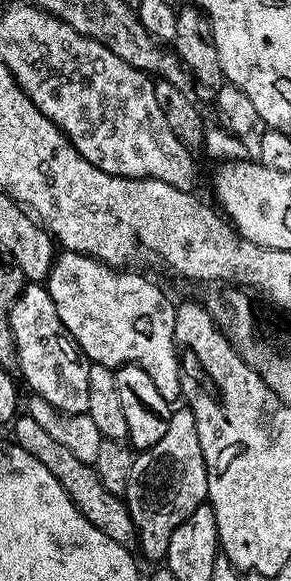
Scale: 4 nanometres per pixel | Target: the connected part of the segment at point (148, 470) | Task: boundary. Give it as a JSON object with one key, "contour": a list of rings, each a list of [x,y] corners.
{"contour":[[[186,407],[175,410],[170,419],[170,427],[166,427],[166,435],[154,443],[154,447],[137,452],[134,456],[134,467],[130,467],[130,483],[126,483],[123,498],[128,502],[128,510],[136,528],[136,541],[148,561],[163,562],[168,555],[170,535],[199,505],[208,499],[208,476],[206,475],[206,459],[202,457],[202,443],[198,443],[198,423],[194,423],[194,415]]]}

